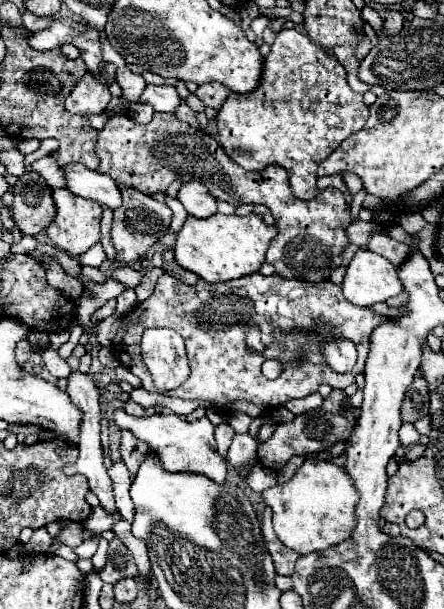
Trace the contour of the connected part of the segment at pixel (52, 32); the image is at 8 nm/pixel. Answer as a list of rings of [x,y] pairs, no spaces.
[[[55,16],[49,28],[29,34],[29,46],[39,52],[53,50],[65,42],[79,48],[81,58],[89,70],[99,72],[99,64],[103,62],[101,30],[87,24],[85,20],[75,20],[73,16]]]

